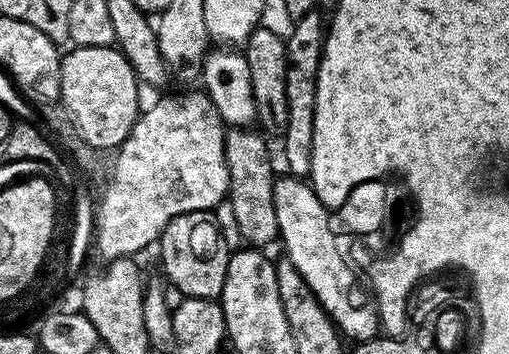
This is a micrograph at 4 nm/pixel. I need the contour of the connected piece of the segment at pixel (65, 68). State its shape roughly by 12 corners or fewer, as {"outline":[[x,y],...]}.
{"outline":[[116,47],[61,58],[61,100],[94,151],[137,122],[139,82]]}

